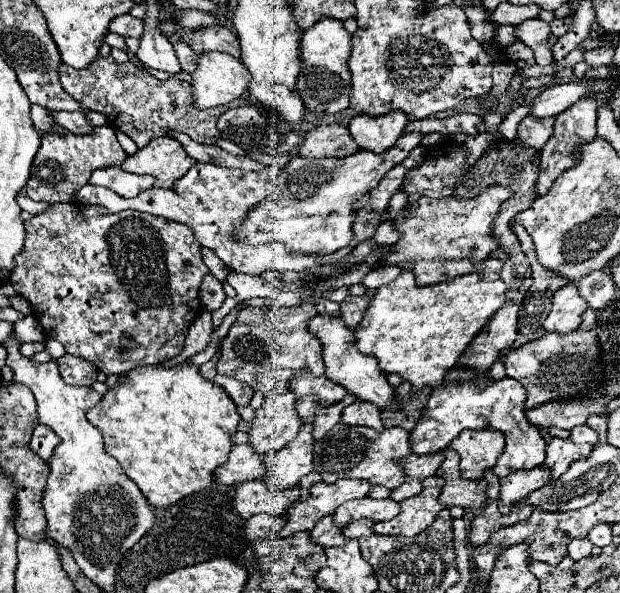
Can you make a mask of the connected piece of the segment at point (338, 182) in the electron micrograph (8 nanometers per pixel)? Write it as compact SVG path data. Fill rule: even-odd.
M406 133L392 149L382 155L374 155L362 149L356 155L344 159L292 157L292 161L282 167L278 175L276 191L248 213L236 237L248 245L282 241L292 251L302 253L334 253L346 247L354 239L354 203L372 187L376 187L392 167L402 163L420 143L420 139L420 133Z

